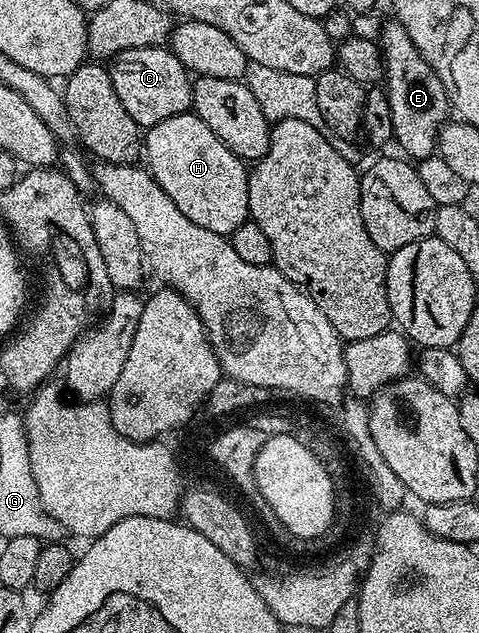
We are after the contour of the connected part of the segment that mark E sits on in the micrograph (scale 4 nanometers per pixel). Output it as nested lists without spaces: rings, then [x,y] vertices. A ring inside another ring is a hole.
[[[389,21],[383,24],[378,44],[383,55],[384,75],[382,86],[388,92],[392,114],[392,139],[401,147],[409,160],[429,159],[436,151],[436,137],[440,128],[450,119],[448,94],[438,73],[422,57],[410,41],[410,33],[402,24]]]

